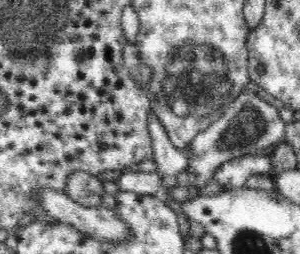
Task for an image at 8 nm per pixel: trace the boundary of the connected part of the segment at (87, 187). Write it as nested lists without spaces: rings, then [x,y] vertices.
[[[76,171],[67,180],[67,186],[65,186],[63,192],[77,204],[97,207],[102,205],[103,182],[98,177],[83,171]]]

